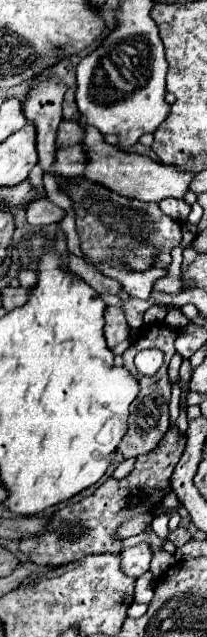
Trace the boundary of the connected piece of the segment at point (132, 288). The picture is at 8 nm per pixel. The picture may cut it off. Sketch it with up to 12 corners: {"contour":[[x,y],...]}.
{"contour":[[107,264],[97,268],[119,281],[130,296],[150,298],[154,280],[162,268],[148,272],[126,272]]}

